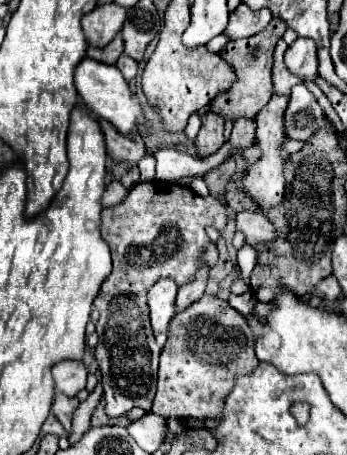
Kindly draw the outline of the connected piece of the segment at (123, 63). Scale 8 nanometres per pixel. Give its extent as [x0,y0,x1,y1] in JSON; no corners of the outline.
[116,54,138,82]

